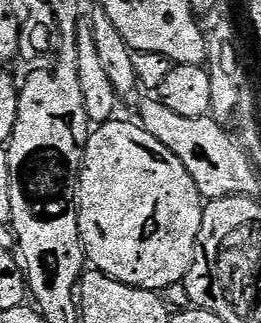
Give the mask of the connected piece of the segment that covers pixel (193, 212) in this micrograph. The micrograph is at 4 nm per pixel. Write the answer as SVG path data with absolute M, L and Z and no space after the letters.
M116 117L110 123L98 124L87 137L83 172L79 175L79 232L83 250L90 266L104 271L110 279L162 293L187 278L195 260L205 200L173 149L161 145L138 122L122 123L121 119Z

